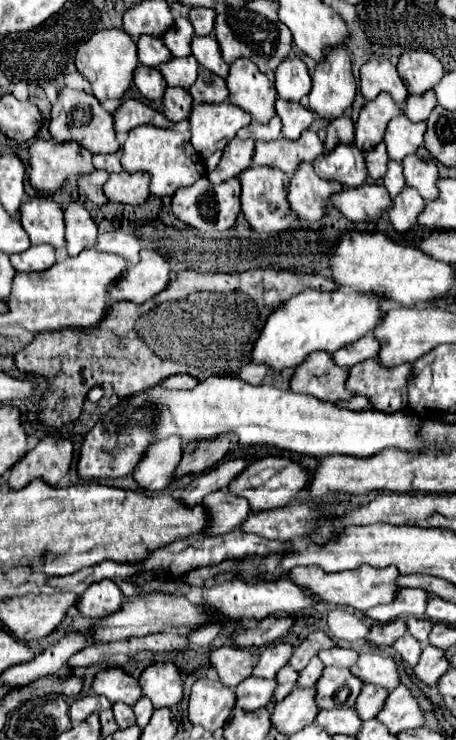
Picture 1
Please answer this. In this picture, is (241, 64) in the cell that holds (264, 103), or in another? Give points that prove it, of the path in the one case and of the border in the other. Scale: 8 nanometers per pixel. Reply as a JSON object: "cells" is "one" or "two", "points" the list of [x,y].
{"cells":"one","points":[[260,102]]}

